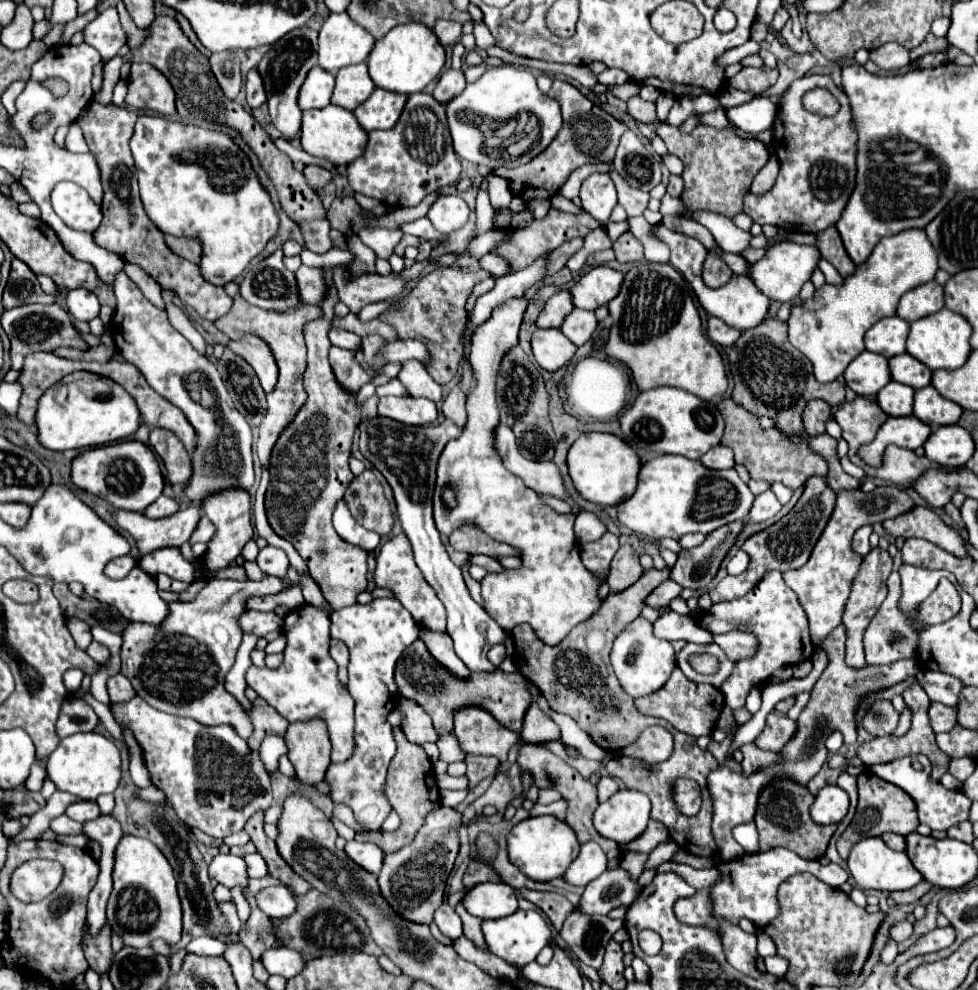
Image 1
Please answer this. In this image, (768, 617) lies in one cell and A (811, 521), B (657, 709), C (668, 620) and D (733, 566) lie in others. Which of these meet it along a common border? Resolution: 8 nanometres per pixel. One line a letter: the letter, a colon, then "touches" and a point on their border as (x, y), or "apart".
A: touches (752, 587)
B: touches (722, 695)
C: touches (703, 628)
D: apart

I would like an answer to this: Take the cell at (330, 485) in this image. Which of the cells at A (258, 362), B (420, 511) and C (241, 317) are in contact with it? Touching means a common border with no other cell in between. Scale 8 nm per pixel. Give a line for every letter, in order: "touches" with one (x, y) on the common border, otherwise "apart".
A: apart
B: touches (365, 418)
C: touches (302, 383)

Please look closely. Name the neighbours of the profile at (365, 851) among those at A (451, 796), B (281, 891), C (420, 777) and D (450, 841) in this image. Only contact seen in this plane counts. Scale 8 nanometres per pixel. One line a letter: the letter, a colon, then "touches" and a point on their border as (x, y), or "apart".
A: apart
B: apart
C: touches (377, 846)
D: touches (381, 864)

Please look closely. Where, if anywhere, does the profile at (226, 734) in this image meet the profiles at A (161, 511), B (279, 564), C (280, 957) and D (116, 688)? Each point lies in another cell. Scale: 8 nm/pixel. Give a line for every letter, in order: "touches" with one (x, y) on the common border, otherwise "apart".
A: apart
B: apart
C: apart
D: touches (124, 701)

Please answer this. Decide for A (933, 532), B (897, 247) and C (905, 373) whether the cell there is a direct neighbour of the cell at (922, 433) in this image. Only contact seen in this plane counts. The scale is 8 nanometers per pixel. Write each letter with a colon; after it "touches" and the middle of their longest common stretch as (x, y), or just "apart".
A: apart
B: apart
C: apart

